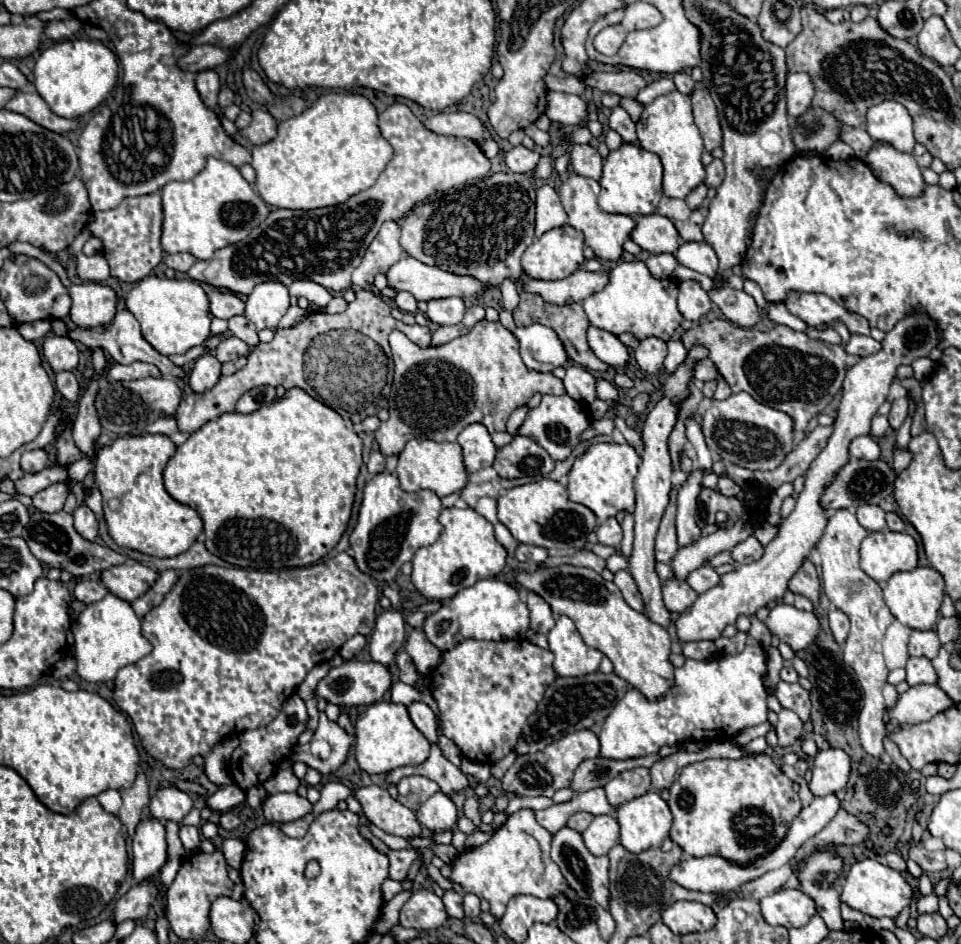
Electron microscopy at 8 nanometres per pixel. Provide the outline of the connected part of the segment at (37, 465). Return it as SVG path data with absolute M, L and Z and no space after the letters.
M44 449L26 451L22 455L22 469L24 469L24 473L38 473L44 467L48 467L48 453Z

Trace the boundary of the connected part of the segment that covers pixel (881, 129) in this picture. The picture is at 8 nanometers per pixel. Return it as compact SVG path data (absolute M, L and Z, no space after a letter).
M896 101L872 105L866 115L866 131L874 141L888 143L902 153L912 153L916 145L912 117L908 115L906 107Z

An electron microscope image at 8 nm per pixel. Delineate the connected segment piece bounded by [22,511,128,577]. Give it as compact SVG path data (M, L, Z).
M36 511L36 513L32 513L30 523L22 531L22 539L28 543L30 551L36 555L36 559L40 559L40 563L46 563L48 567L66 569L74 577L88 577L90 573L104 571L108 567L128 561L128 557L114 553L108 547L102 547L98 543L90 543L90 541L82 539L72 525L72 515L66 511L58 511L58 513Z

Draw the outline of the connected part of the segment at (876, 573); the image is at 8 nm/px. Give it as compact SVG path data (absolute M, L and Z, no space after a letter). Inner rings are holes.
M868 533L860 547L860 567L874 581L888 581L896 571L918 567L918 545L908 533Z

